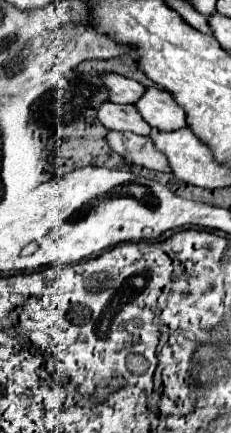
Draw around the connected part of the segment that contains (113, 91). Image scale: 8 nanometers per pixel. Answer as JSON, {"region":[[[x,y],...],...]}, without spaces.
{"region":[[[102,75],[104,77],[104,85],[110,91],[110,101],[112,103],[122,103],[122,105],[136,105],[136,101],[144,95],[146,87],[140,85],[134,79],[122,77],[122,75]]]}

